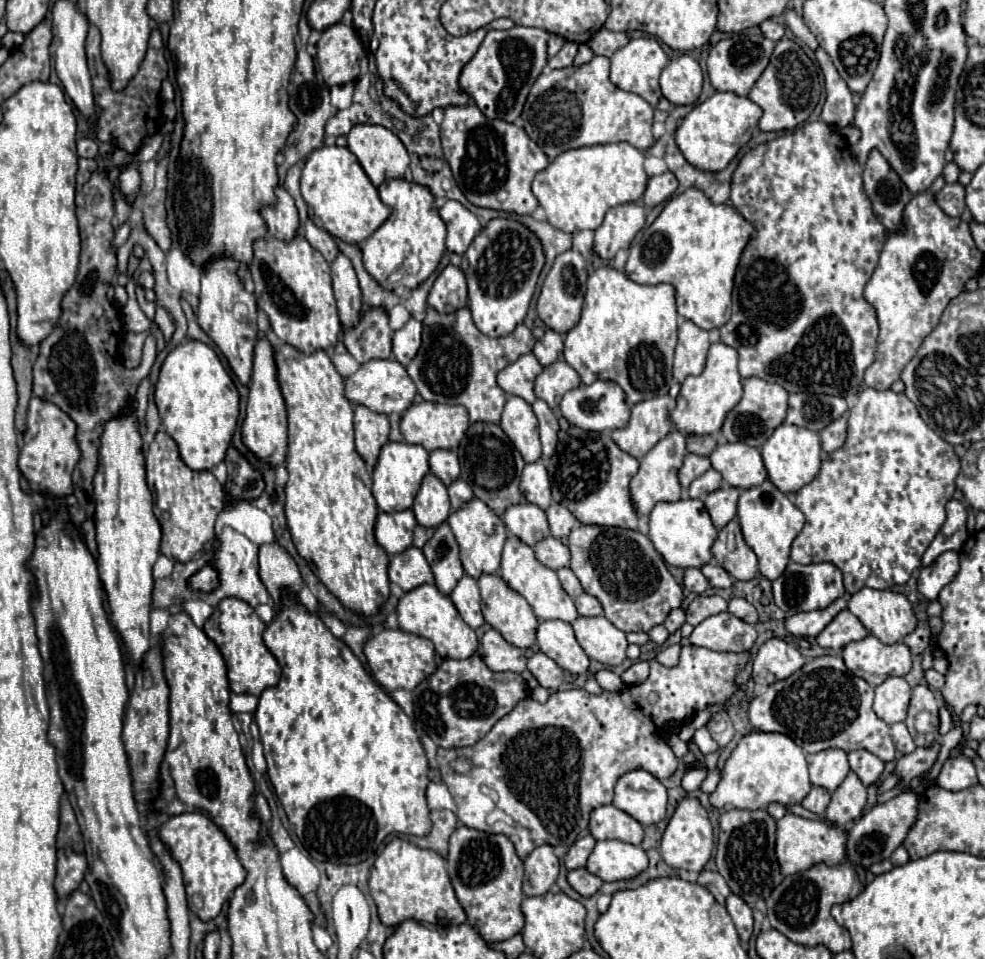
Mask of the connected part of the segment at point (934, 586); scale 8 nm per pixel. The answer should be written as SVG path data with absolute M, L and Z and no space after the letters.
M945 551L929 567L921 567L921 573L917 577L917 591L925 599L935 601L939 591L947 583L953 581L957 571L959 571L959 553L957 551Z

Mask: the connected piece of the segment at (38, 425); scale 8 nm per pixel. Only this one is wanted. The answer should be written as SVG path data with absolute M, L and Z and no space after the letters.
M33 397L27 409L27 431L23 437L23 447L19 451L19 469L29 481L29 487L37 493L49 493L53 497L73 493L71 473L79 461L79 447L75 439L75 423L57 405Z

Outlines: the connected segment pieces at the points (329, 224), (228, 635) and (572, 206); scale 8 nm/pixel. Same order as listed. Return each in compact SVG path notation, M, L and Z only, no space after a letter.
M319 147L315 149L303 167L301 193L307 205L313 209L317 221L337 239L359 245L371 237L371 233L385 223L389 207L379 199L377 187L365 175L361 163L347 147Z
M223 599L213 615L207 619L203 631L207 637L219 647L225 665L227 665L227 679L229 687L233 693L251 693L251 695L261 695L263 689L273 687L279 683L281 677L281 667L273 653L265 647L263 643L263 631L265 623L259 619L259 615L253 611L253 607L241 599Z
M609 143L565 151L557 155L547 169L535 175L533 195L545 209L547 221L553 227L565 233L597 229L609 207L641 199L649 178L645 175L645 157L645 151L641 153L629 143Z

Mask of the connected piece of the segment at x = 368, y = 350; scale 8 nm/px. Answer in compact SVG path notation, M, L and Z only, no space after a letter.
M381 307L367 309L359 323L343 333L343 343L347 351L359 361L369 359L389 359L391 357L391 327L389 315Z

